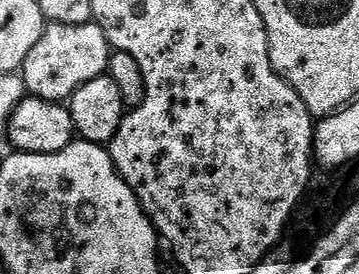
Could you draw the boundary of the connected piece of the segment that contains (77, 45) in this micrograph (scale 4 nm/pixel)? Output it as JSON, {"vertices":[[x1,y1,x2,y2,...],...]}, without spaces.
{"vertices":[[50,23,46,26,43,37,31,53,19,72,25,83,26,92,32,98,48,103,65,103,87,81,95,81,109,70,111,48,105,30,98,23,83,25,59,25]]}

